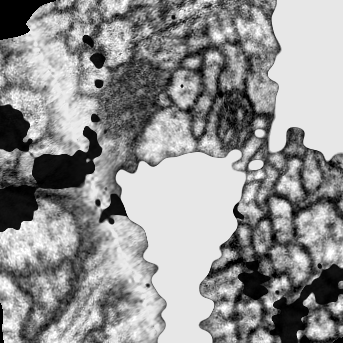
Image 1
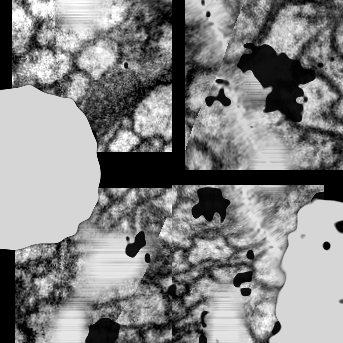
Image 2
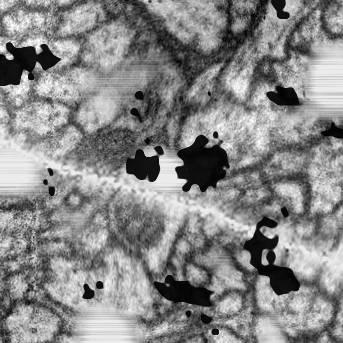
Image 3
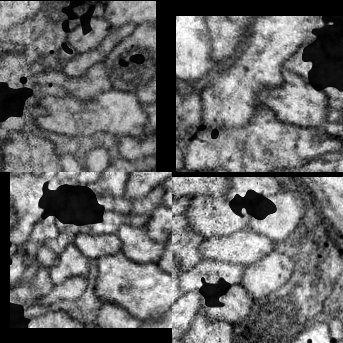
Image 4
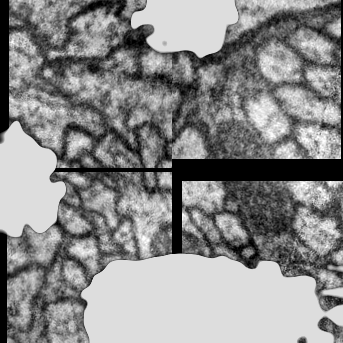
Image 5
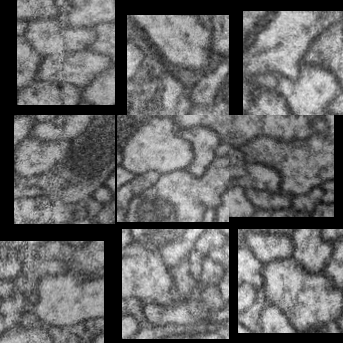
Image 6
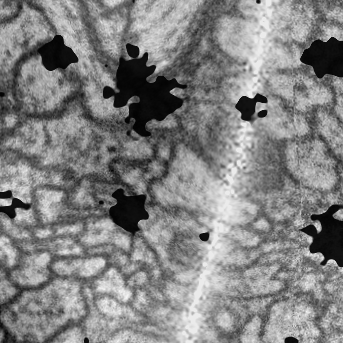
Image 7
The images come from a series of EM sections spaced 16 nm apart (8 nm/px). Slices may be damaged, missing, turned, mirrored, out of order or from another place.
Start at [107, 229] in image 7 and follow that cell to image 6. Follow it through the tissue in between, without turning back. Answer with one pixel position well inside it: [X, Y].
[230, 203]

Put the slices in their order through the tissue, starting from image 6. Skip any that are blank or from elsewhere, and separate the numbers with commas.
6, 2, 3, 5, 1, 4, 7

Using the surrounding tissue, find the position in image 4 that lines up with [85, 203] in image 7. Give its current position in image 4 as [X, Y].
[87, 178]

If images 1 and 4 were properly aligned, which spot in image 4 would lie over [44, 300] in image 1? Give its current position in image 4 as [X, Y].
[227, 22]

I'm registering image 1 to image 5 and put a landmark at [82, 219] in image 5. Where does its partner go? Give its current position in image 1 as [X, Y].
[272, 210]

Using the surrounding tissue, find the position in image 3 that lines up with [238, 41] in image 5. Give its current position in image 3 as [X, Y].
[163, 30]

